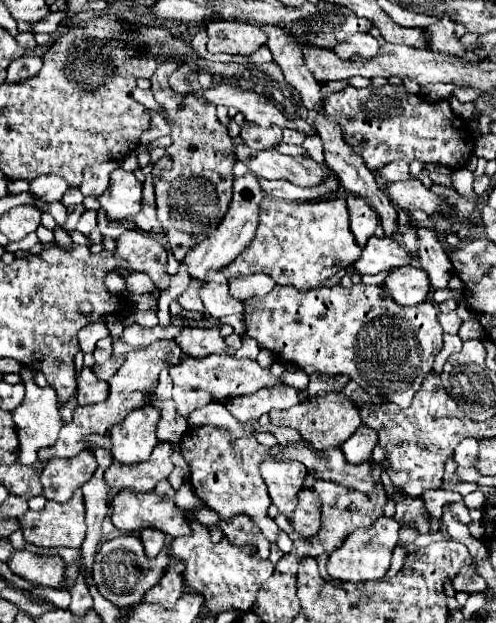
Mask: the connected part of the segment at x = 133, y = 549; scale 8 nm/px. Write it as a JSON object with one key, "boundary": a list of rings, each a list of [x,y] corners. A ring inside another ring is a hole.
{"boundary":[[[120,535],[114,537],[110,541],[104,541],[94,557],[94,567],[92,567],[92,577],[94,583],[100,591],[102,597],[106,597],[110,603],[114,603],[116,607],[130,607],[142,601],[142,597],[146,595],[146,591],[150,587],[154,587],[158,583],[158,579],[162,577],[162,573],[168,569],[170,557],[168,551],[162,551],[156,559],[146,559],[144,555],[144,547],[140,537],[136,535]]]}

